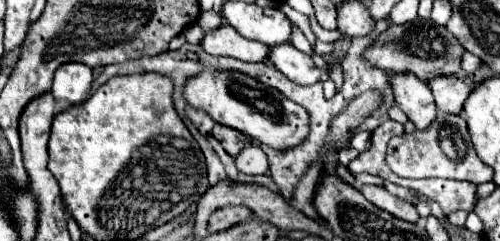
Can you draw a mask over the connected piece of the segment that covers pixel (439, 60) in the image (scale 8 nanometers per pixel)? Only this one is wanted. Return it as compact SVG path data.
M416 19L406 25L390 25L390 29L384 31L378 41L366 51L366 59L376 63L378 67L392 73L414 73L422 81L460 75L462 55L464 49L458 39L454 39L454 35L446 31L446 27L436 25L432 19Z

